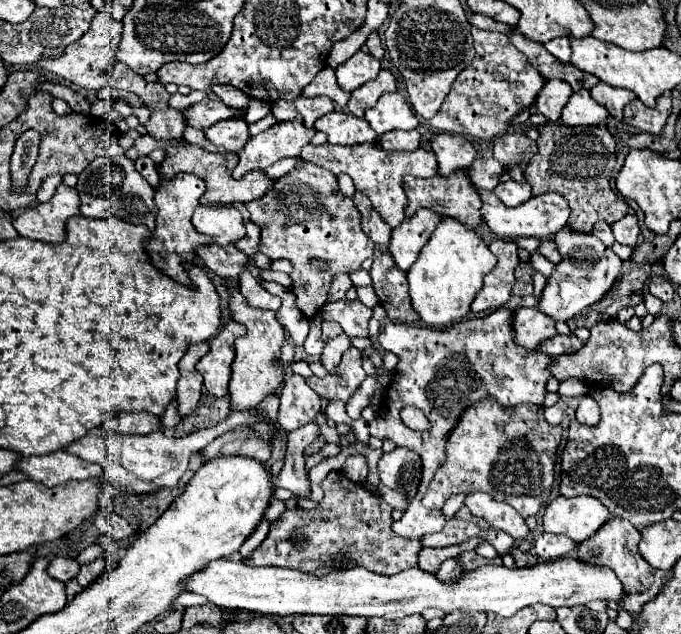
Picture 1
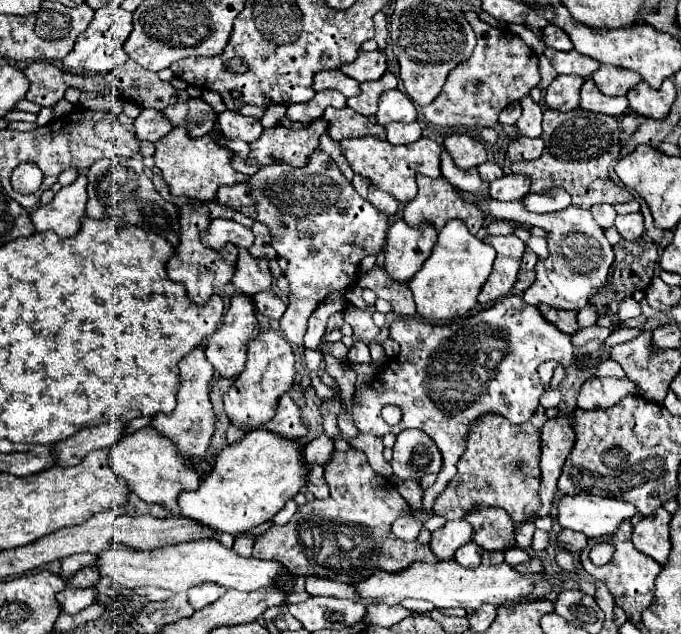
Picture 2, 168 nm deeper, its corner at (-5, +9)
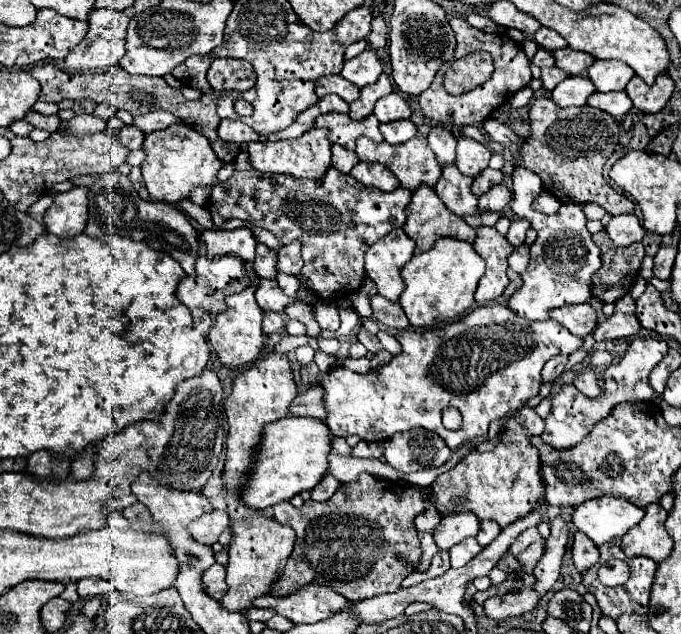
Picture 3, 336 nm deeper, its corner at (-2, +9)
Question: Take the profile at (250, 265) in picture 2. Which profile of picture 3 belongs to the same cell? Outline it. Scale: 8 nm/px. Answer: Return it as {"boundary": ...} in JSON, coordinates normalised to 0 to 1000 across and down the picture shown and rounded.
{"boundary":[[[382,438],[376,473],[385,489],[402,489],[402,492],[414,492],[417,483],[423,476],[429,476],[429,470],[423,470],[414,461],[414,454],[408,451],[405,442],[391,442],[391,438]]]}

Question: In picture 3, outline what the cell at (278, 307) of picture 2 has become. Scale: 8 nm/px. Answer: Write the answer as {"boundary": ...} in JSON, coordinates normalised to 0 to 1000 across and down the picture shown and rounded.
{"boundary":[[[399,489],[396,492],[388,492],[388,508],[385,508],[388,527],[402,527],[414,514],[417,514],[417,505],[414,505],[414,498],[408,492],[399,492]]]}

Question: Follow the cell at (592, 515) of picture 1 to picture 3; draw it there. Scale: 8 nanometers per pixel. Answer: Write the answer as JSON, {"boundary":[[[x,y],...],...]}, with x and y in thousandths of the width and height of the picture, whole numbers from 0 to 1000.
{"boundary":[[[872,785],[843,798],[840,823],[872,858],[890,858],[902,845],[916,845],[946,814],[946,804],[913,785]]]}

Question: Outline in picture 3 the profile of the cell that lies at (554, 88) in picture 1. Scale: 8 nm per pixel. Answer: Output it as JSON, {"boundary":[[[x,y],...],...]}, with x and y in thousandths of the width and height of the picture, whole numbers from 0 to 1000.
{"boundary":[[[834,120],[825,126],[811,145],[808,155],[814,164],[831,170],[831,167],[858,167],[866,145],[875,145],[872,132],[858,120]]]}

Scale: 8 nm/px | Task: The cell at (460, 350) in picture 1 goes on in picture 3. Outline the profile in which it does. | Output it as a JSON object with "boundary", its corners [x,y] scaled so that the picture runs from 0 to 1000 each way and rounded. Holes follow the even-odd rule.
{"boundary":[[[740,479],[702,483],[675,508],[655,511],[649,517],[620,521],[587,521],[581,536],[590,543],[590,555],[576,565],[573,574],[558,577],[555,587],[523,590],[502,577],[488,580],[473,590],[467,609],[473,612],[473,634],[479,644],[476,669],[485,675],[488,688],[526,685],[537,697],[561,697],[581,681],[623,675],[640,681],[655,694],[655,703],[681,703],[705,688],[717,685],[717,672],[725,662],[749,659],[752,650],[769,644],[769,637],[790,625],[796,606],[796,580],[816,558],[840,558],[855,546],[855,533],[837,527],[825,511],[805,502],[796,508],[767,505],[761,495],[749,492]],[[670,644],[678,653],[678,672],[673,678],[658,678],[649,669],[649,647]]]}

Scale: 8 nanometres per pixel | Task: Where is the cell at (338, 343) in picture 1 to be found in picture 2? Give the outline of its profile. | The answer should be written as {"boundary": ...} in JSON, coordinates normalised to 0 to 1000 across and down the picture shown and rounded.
{"boundary":[[[521,707],[512,713],[492,713],[486,729],[474,740],[483,767],[483,785],[439,798],[419,830],[398,830],[383,845],[374,845],[374,880],[407,883],[419,890],[430,909],[465,905],[495,918],[533,915],[542,912],[551,899],[589,902],[612,883],[630,890],[645,886],[630,861],[618,861],[615,855],[592,855],[577,845],[574,826],[586,814],[598,814],[601,798],[571,757],[548,744],[533,713]]]}

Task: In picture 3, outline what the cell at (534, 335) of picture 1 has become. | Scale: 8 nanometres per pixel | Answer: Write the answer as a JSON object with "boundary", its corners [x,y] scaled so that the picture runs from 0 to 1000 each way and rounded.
{"boundary":[[[849,479],[849,483],[831,483],[831,486],[816,486],[808,492],[808,502],[831,514],[843,530],[863,530],[872,514],[875,514],[875,492],[869,489],[866,479]]]}

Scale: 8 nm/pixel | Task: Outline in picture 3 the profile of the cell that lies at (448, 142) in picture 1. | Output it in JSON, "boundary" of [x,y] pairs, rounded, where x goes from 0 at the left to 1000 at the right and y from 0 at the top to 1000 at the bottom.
{"boundary":[[[673,218],[673,230],[670,230],[670,262],[673,268],[681,274],[681,278],[702,278],[714,262],[717,262],[717,252],[720,252],[720,237],[693,221],[693,218]]]}

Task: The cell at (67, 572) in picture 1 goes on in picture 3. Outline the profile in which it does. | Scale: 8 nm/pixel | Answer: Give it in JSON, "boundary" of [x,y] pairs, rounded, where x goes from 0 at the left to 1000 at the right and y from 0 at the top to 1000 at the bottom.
{"boundary":[[[126,912],[126,915],[115,918],[115,937],[117,937],[117,943],[147,940],[147,937],[159,937],[164,931],[167,931],[167,924],[159,915],[150,915],[150,912]]]}

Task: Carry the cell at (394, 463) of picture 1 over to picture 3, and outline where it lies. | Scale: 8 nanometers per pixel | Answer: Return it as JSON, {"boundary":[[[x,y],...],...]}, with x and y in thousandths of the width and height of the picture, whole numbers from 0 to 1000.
{"boundary":[[[626,678],[584,681],[564,700],[567,729],[587,744],[614,744],[620,738],[643,738],[661,722],[652,694]]]}

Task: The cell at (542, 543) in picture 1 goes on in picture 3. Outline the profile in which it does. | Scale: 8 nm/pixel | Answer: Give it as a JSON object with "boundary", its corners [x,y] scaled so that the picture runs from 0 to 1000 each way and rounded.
{"boundary":[[[855,839],[843,842],[843,858],[840,858],[840,883],[849,902],[872,893],[878,886],[878,864],[875,858]]]}

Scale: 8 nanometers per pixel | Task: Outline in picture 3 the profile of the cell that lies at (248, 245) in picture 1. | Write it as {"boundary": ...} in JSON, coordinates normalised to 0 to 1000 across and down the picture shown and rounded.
{"boundary":[[[379,385],[376,391],[376,407],[373,407],[373,426],[379,435],[388,438],[405,438],[405,397],[394,391],[391,385]]]}

